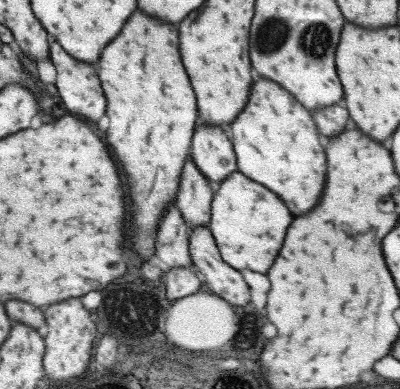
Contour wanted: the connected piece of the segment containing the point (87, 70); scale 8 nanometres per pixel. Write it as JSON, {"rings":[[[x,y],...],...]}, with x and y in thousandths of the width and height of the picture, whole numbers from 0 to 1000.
{"rings":[[[138,105],[123,111],[123,152],[128,154],[138,183],[140,201],[135,221],[160,267],[160,278],[173,293],[205,298],[220,314],[240,314],[263,290],[265,252],[260,247],[240,172],[230,165],[200,162],[170,144],[150,113]]]}

